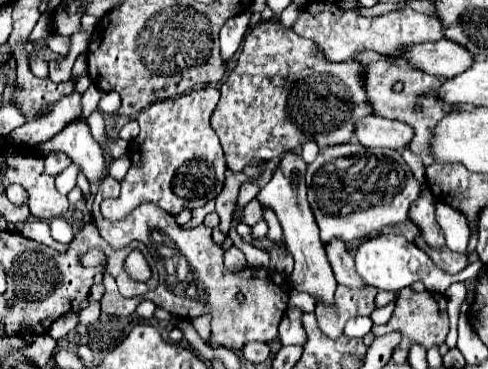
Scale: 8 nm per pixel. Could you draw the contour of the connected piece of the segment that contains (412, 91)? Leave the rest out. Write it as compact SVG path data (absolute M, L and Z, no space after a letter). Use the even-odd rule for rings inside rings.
M362 52L362 54L358 54L356 60L366 66L368 102L374 106L376 116L410 122L416 130L416 138L412 140L414 144L410 146L410 150L422 158L424 166L430 166L434 162L434 158L430 158L430 154L426 154L426 142L430 142L430 130L434 130L434 122L438 122L438 118L442 118L442 114L446 114L446 110L460 108L460 106L442 106L442 102L438 102L438 98L434 98L434 90L438 90L442 80L434 78L432 74L422 74L422 70L414 70L410 66L410 62L398 62L398 60L390 62L390 58L382 56L378 52ZM396 82L404 84L404 90L400 94L392 92L392 86Z

